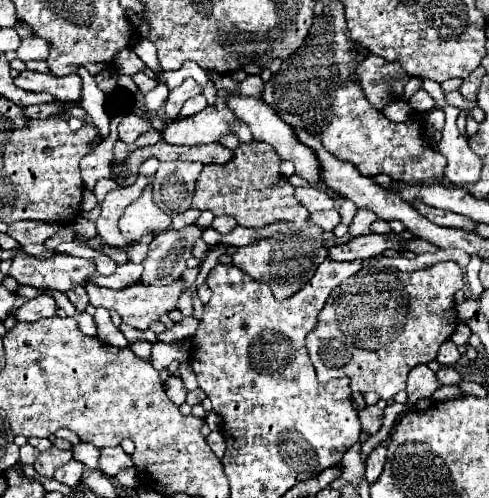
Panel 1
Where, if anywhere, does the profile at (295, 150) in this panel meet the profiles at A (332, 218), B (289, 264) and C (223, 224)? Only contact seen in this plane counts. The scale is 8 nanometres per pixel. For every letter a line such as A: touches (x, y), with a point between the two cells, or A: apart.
A: apart
B: touches (272, 147)
C: apart

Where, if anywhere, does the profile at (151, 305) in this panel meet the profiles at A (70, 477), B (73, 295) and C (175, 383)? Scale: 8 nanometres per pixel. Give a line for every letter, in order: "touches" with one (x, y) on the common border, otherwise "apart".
A: apart
B: touches (87, 294)
C: apart

